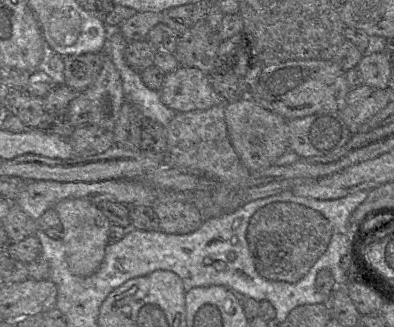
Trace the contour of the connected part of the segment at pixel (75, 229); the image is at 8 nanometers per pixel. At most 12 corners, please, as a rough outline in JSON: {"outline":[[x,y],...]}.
{"outline":[[83,199],[53,208],[72,274],[101,266],[111,223]]}

